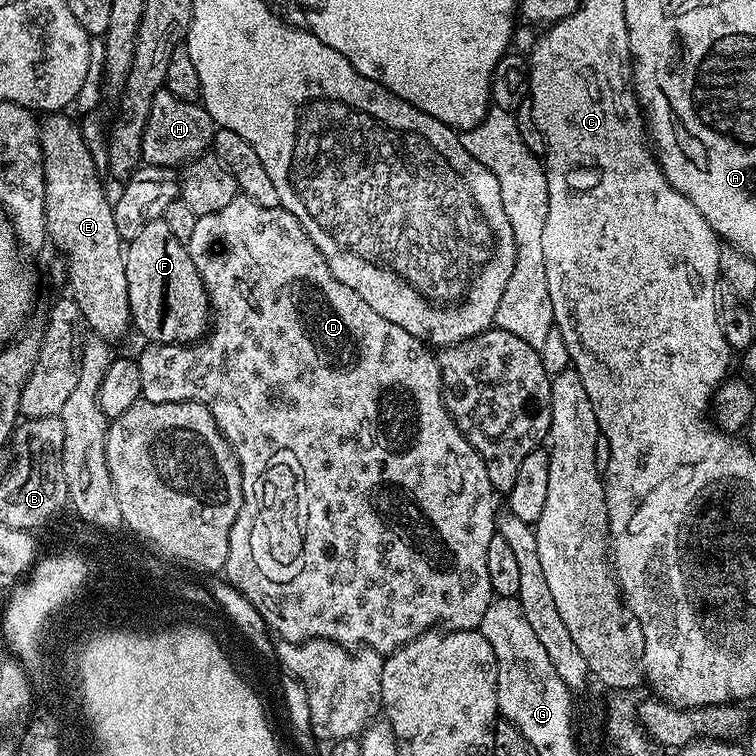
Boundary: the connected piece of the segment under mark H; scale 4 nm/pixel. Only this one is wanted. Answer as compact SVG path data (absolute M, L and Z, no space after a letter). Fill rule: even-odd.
M167 90L155 92L148 121L142 134L142 160L163 168L183 166L207 153L214 139L214 125L203 103L183 100Z

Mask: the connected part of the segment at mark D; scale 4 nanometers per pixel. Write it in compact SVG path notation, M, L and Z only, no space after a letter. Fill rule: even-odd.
M238 194L222 210L197 216L194 234L190 234L186 243L208 291L210 327L203 338L190 344L145 343L138 355L142 370L140 395L150 402L189 400L206 406L238 458L244 501L230 530L230 550L222 569L229 583L252 600L280 640L332 640L335 644L363 646L391 654L437 626L454 632L479 629L494 599L490 574L486 571L486 554L490 550L490 538L496 535L497 497L484 460L462 435L444 404L440 361L433 349L425 341L414 338L414 334L406 334L402 326L386 322L350 286L342 286L298 218L285 208L258 206L258 202Z

